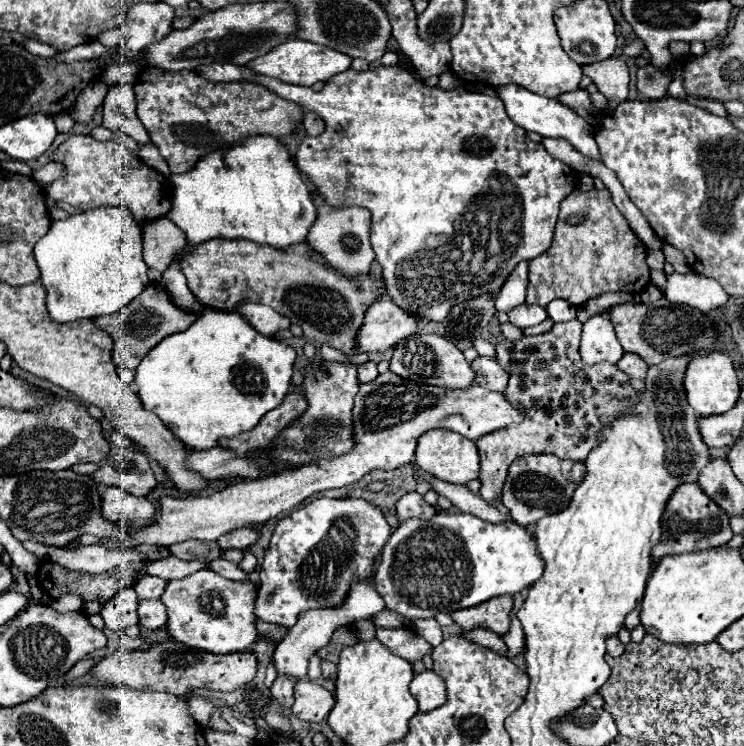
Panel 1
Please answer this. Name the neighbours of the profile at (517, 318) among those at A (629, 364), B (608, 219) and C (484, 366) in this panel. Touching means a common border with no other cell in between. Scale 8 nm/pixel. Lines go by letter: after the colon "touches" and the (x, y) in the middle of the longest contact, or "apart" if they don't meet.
A: apart
B: touches (535, 303)
C: apart

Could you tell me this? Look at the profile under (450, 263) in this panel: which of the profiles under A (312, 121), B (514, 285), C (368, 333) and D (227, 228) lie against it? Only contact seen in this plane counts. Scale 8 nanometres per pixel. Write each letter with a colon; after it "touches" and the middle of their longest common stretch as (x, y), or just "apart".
A: touches (320, 118)
B: touches (509, 274)
C: touches (403, 308)
D: touches (295, 164)

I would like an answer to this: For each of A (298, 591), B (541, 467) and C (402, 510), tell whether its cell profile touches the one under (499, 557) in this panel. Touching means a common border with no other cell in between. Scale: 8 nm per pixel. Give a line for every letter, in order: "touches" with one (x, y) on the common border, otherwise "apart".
A: touches (385, 543)
B: touches (516, 522)
C: touches (418, 518)

